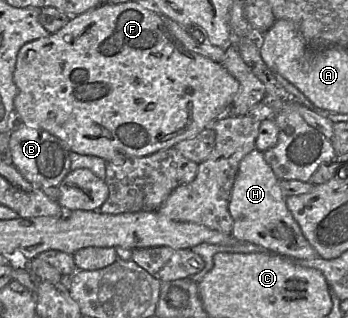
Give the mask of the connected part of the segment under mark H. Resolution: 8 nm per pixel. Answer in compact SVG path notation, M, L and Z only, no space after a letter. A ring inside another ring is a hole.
M254 149L246 154L239 164L239 169L231 191L229 212L233 219L232 236L239 242L252 243L266 248L269 252L288 256L292 259L315 259L319 255L303 235L286 204L286 195L283 193L271 166L267 163L264 152Z

